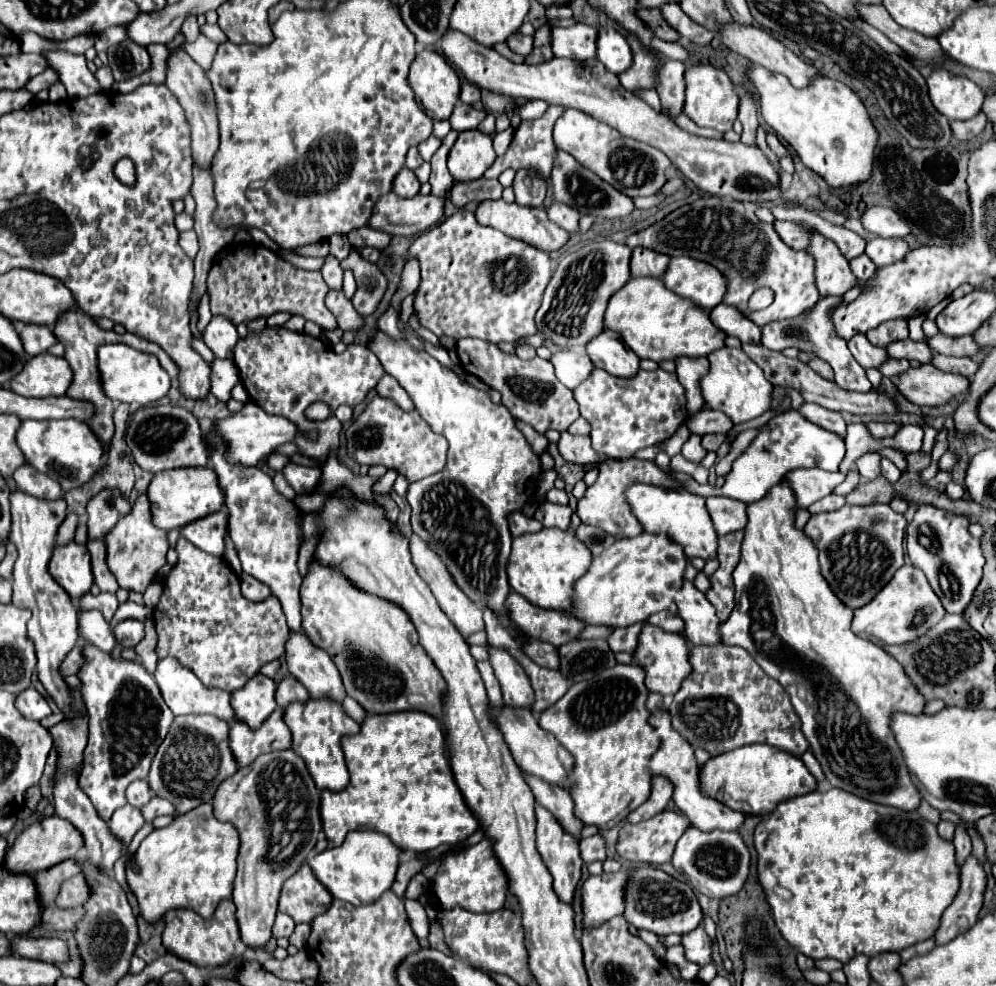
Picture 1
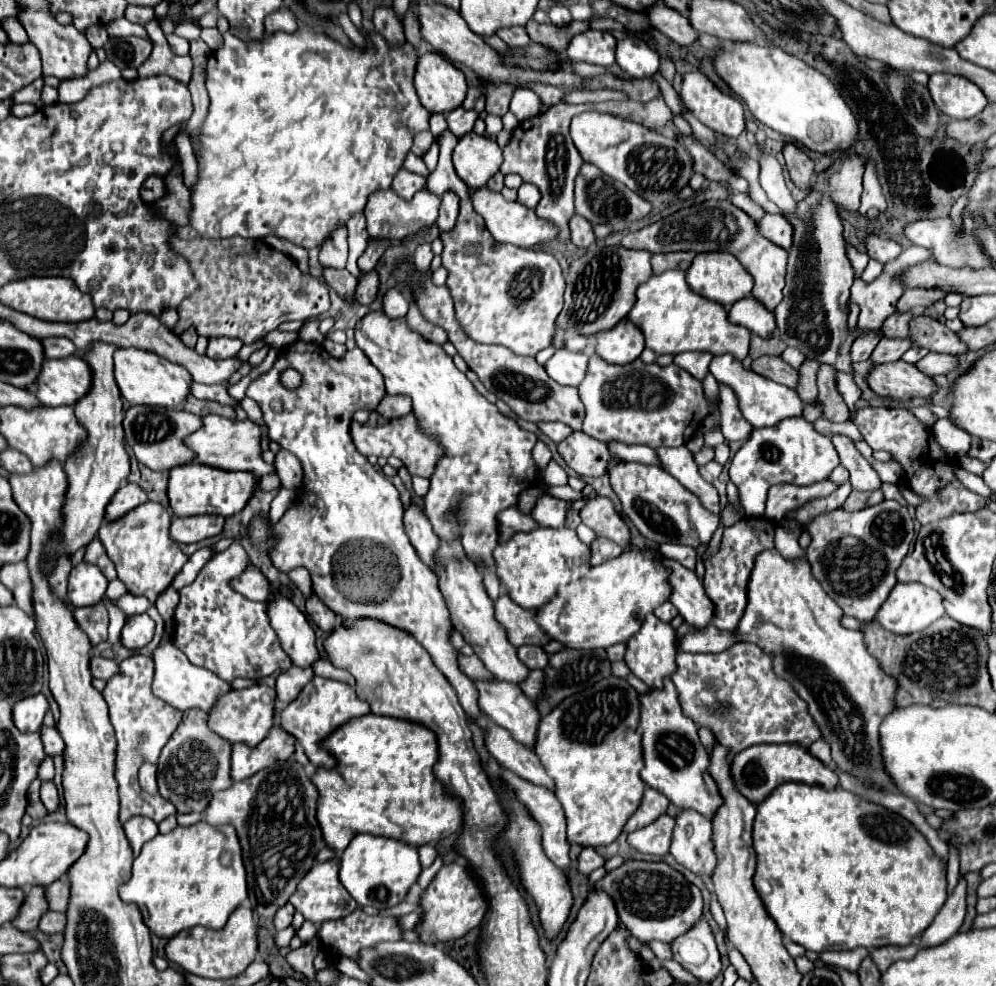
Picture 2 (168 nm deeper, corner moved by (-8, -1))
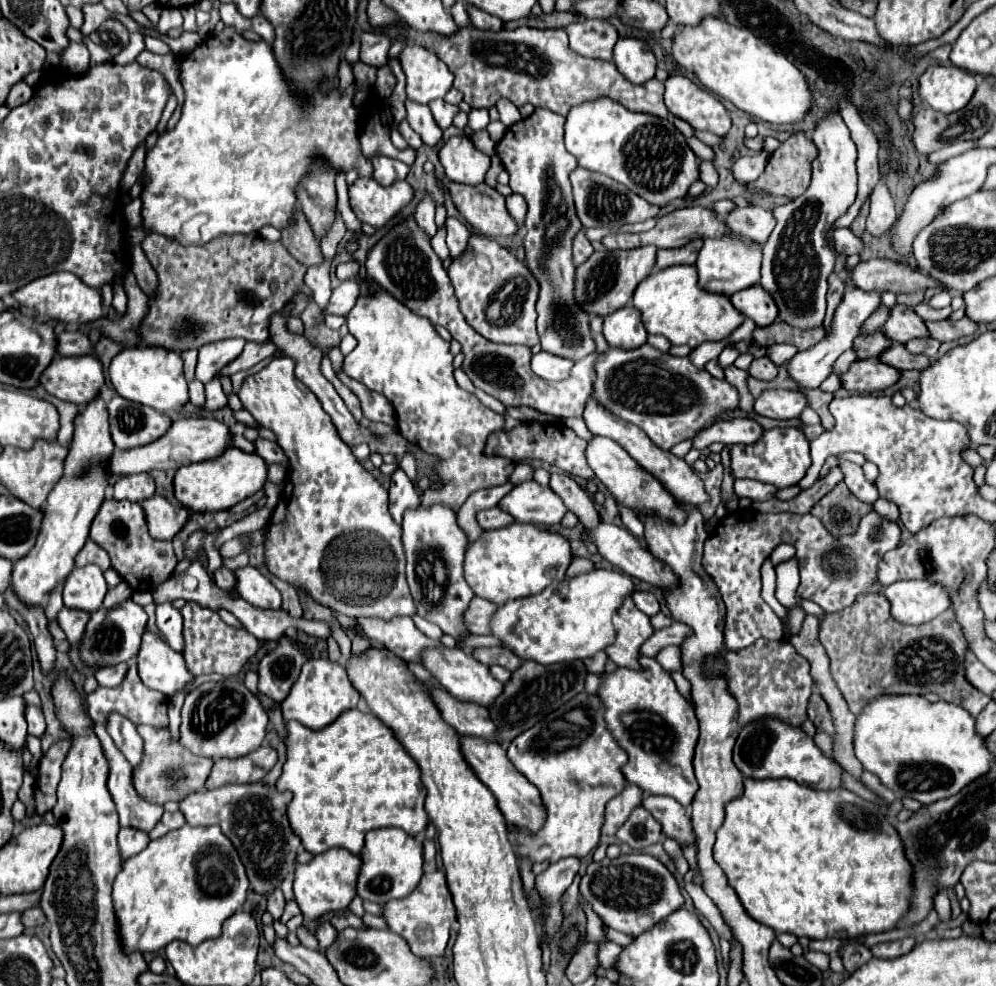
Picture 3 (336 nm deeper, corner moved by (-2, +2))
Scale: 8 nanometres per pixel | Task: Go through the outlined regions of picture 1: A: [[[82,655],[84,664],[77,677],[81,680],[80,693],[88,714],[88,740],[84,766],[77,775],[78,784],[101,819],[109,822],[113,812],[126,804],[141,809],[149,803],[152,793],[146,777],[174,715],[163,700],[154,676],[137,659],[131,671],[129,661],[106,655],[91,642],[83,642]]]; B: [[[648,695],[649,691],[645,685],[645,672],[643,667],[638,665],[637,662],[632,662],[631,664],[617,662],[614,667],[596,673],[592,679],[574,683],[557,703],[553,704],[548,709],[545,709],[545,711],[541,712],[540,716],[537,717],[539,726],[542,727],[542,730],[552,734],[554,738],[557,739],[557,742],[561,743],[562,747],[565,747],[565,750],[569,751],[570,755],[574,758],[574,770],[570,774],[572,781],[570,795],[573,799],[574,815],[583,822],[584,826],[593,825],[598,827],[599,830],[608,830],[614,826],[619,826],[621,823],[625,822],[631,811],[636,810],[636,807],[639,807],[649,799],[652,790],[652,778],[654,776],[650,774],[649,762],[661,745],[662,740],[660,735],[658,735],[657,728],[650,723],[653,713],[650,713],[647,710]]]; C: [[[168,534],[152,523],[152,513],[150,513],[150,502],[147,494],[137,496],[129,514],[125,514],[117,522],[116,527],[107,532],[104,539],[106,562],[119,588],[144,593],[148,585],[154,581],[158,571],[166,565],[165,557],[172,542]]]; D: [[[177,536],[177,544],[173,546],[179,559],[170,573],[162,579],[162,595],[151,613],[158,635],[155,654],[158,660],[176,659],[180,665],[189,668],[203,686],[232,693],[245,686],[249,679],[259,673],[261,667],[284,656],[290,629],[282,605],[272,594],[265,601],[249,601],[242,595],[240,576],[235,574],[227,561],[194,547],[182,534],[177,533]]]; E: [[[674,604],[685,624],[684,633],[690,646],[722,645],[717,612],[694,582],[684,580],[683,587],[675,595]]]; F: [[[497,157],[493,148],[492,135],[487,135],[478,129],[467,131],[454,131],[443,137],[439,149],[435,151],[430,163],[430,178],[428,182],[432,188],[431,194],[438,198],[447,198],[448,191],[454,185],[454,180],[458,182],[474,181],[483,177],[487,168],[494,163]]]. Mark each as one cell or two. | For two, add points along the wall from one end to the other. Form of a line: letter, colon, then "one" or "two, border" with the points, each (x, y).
A: two, border (145, 780), (134, 780), (126, 788), (125, 797), (128, 803)
B: one
C: one
D: one
E: one
F: two, border (460, 132), (448, 152), (446, 161), (449, 174), (454, 179)

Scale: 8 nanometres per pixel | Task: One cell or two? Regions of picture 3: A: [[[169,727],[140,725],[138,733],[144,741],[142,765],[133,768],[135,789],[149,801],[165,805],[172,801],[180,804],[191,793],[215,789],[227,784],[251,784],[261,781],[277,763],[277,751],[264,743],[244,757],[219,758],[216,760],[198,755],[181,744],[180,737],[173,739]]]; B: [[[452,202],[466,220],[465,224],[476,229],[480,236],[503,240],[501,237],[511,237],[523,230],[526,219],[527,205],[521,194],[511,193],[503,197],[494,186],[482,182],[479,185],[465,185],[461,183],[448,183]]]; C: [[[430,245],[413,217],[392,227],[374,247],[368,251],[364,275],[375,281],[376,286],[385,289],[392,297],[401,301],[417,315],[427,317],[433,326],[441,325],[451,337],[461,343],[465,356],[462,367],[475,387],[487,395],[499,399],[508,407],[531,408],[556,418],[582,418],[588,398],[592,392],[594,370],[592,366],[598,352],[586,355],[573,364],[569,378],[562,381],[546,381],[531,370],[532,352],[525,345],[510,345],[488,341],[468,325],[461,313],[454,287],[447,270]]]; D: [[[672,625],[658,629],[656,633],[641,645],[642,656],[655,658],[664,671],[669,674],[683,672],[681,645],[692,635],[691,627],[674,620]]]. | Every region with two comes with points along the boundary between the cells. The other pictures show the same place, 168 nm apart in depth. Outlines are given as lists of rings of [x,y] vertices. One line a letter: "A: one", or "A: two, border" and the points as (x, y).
A: two, border (214, 760), (204, 784), (205, 788)
B: two, border (506, 198), (506, 209), (521, 229)
C: one
D: two, border (679, 647), (675, 645), (663, 647), (653, 657)

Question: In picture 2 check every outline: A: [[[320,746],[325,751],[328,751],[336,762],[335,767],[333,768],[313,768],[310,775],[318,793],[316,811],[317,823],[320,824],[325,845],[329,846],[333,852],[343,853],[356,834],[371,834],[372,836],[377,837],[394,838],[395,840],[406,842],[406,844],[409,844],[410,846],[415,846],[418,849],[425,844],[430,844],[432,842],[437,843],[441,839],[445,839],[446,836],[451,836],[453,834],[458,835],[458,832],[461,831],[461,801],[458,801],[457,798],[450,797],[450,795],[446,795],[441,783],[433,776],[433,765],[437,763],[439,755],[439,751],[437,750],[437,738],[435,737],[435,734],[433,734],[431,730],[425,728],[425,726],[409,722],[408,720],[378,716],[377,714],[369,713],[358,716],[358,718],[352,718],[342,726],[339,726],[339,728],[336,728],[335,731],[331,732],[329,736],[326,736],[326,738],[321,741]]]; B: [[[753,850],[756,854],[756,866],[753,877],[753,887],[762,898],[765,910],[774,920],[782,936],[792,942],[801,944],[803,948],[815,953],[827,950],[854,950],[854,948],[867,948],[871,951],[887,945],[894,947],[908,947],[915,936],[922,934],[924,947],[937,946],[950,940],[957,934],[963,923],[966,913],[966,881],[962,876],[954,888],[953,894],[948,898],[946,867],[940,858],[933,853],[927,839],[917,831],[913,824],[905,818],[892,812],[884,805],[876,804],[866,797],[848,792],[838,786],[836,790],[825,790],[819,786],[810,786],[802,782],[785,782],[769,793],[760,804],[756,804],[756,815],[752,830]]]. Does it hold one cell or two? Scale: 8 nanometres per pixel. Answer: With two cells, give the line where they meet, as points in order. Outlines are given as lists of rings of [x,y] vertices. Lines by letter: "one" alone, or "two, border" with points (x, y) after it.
A: one
B: two, border (948, 898), (934, 916), (922, 933)

